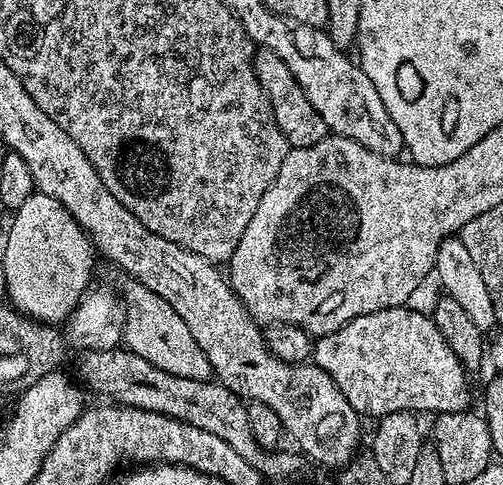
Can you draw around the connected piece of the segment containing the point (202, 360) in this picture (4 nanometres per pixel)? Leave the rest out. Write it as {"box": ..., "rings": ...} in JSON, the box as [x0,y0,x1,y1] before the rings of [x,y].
{"box":[121,280,213,380],"rings":[[[130,280],[126,283],[126,318],[122,320],[121,329],[123,345],[172,376],[186,377],[189,380],[208,380],[213,375],[211,364],[207,362],[207,356],[200,350],[199,344],[188,329],[188,324],[180,318],[180,314],[158,294],[148,290],[138,281]]]}

